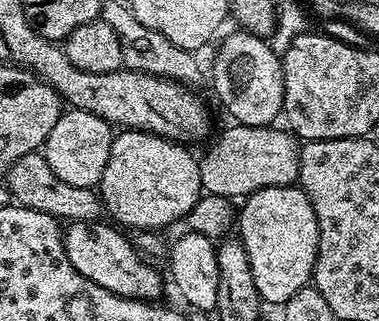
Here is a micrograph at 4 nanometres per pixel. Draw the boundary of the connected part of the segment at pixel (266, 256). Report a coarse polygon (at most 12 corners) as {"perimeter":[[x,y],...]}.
{"perimeter":[[299,185],[258,189],[238,238],[265,304],[309,286],[318,217]]}

